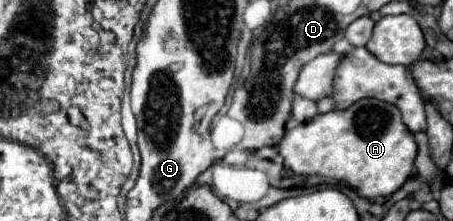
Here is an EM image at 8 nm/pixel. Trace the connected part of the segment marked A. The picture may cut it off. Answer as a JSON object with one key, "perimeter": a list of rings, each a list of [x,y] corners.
{"perimeter":[[[359,99],[359,103],[351,105],[349,109],[333,109],[329,113],[321,113],[315,119],[287,131],[279,143],[279,155],[283,157],[285,167],[295,175],[319,175],[327,185],[353,187],[361,197],[373,201],[375,197],[389,197],[413,175],[417,143],[413,133],[401,121],[401,111],[393,103],[379,99]]]}

